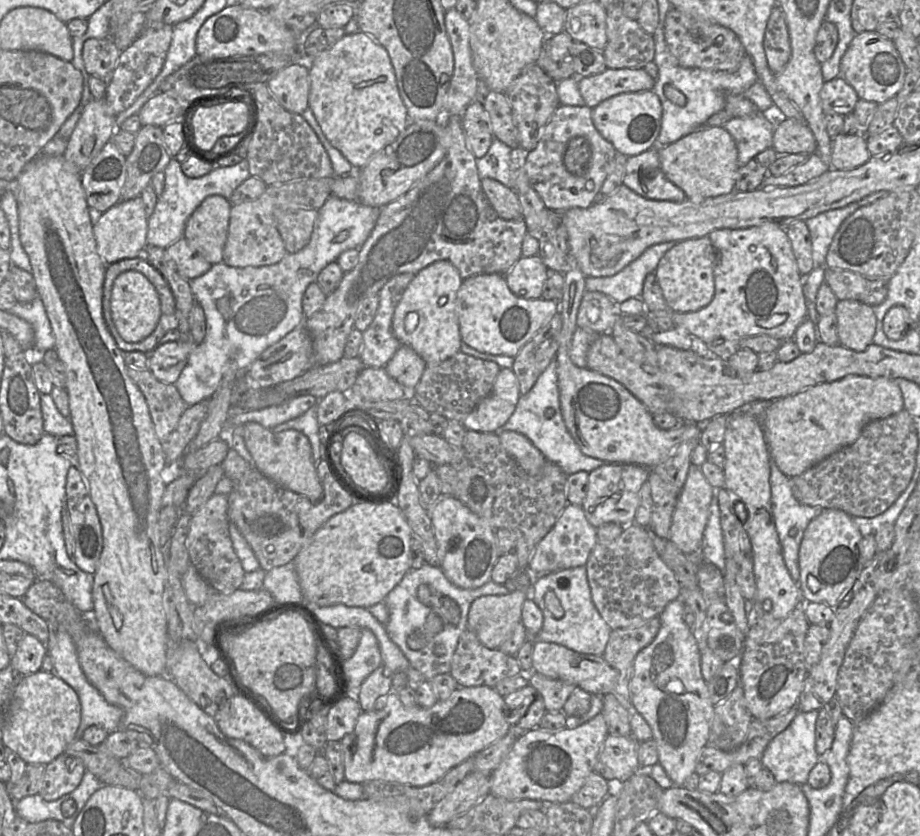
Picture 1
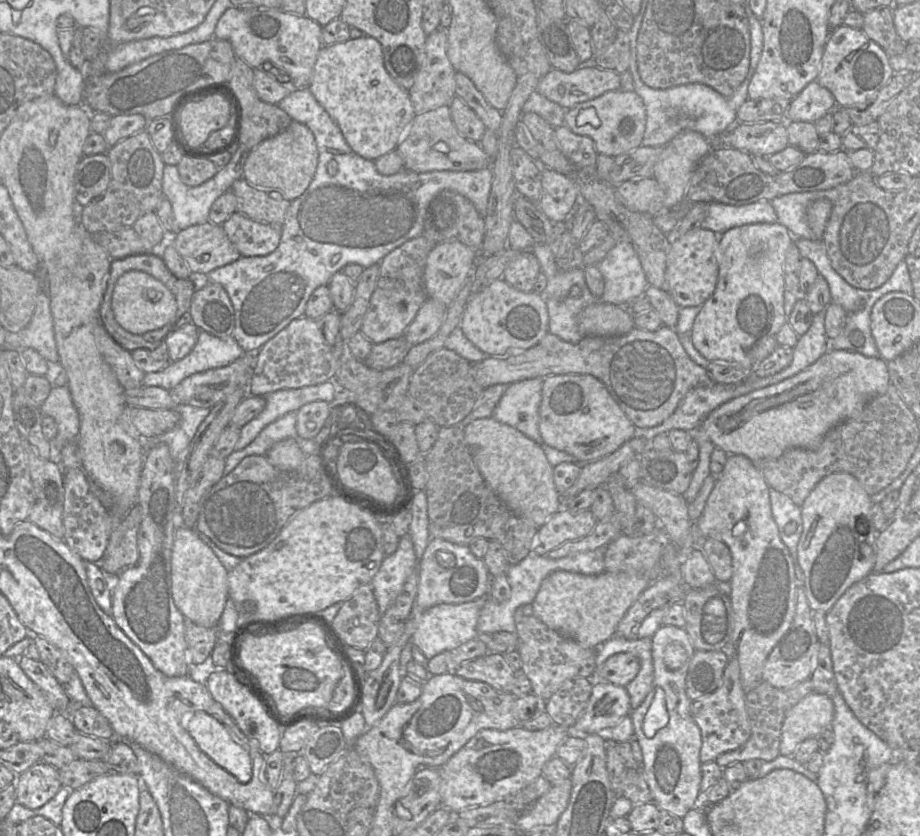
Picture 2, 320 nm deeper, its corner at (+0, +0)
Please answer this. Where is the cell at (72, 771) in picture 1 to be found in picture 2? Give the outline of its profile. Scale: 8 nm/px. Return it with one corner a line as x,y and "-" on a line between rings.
45,762
17,775
14,785
16,803
32,810
45,805
63,786
59,770

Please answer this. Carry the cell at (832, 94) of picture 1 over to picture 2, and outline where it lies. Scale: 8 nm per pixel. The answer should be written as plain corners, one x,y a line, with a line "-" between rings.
812,81
791,100
785,121
815,123
836,106
833,94
818,81

